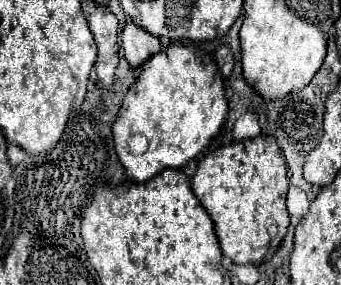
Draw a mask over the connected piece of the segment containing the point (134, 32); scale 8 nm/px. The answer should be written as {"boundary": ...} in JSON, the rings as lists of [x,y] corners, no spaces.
{"boundary":[[[127,20],[125,28],[121,32],[121,46],[123,46],[127,62],[135,68],[135,72],[139,72],[139,66],[151,54],[155,54],[155,50],[161,50],[159,38],[155,34],[143,30],[141,26],[137,26],[133,20]]]}

